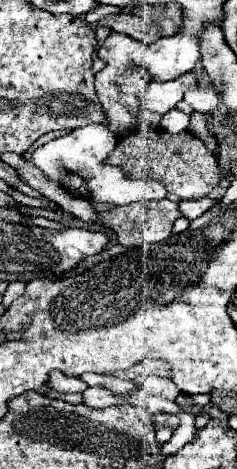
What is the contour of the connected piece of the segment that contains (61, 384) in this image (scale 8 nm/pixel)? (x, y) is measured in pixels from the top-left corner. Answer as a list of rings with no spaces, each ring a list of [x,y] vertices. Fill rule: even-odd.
[[[57,370],[57,372],[49,374],[47,388],[53,390],[53,392],[77,392],[77,394],[83,394],[87,390],[87,384],[81,382],[75,376],[65,376],[63,372]]]

